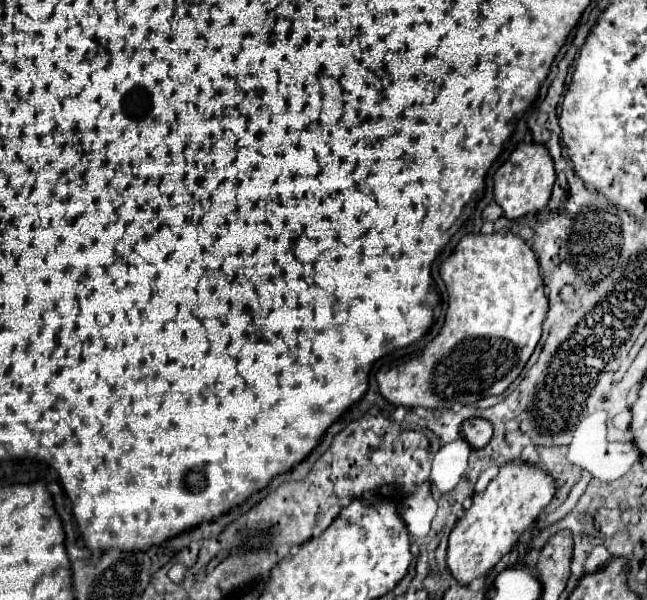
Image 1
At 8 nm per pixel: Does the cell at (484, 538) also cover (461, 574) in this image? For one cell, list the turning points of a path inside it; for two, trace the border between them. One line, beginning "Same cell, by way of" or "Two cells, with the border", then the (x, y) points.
Same cell, by way of (474, 550)

